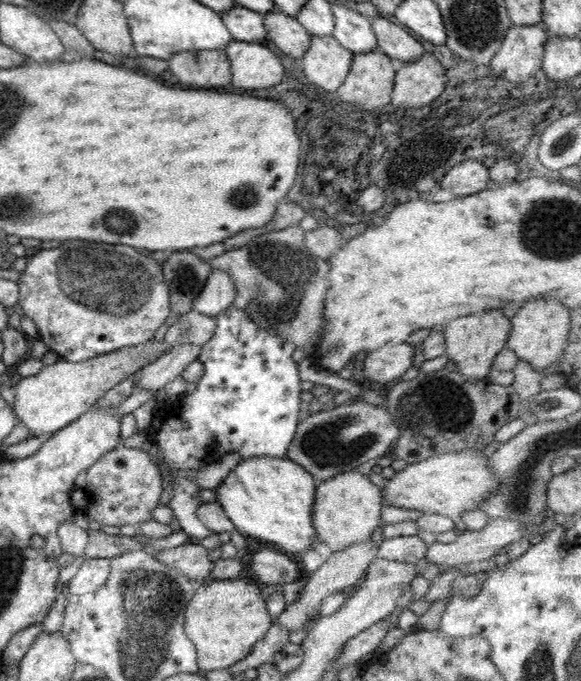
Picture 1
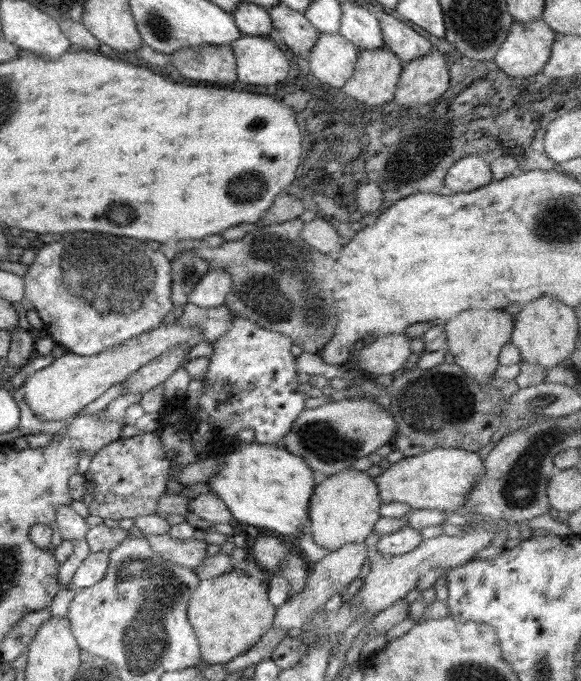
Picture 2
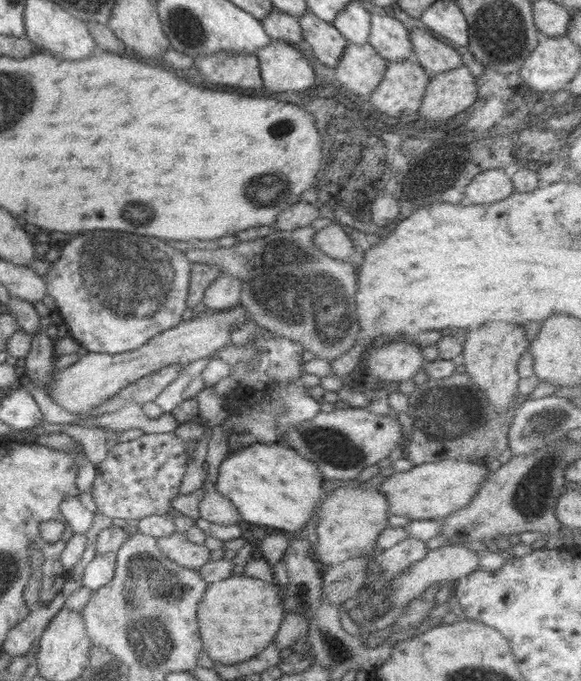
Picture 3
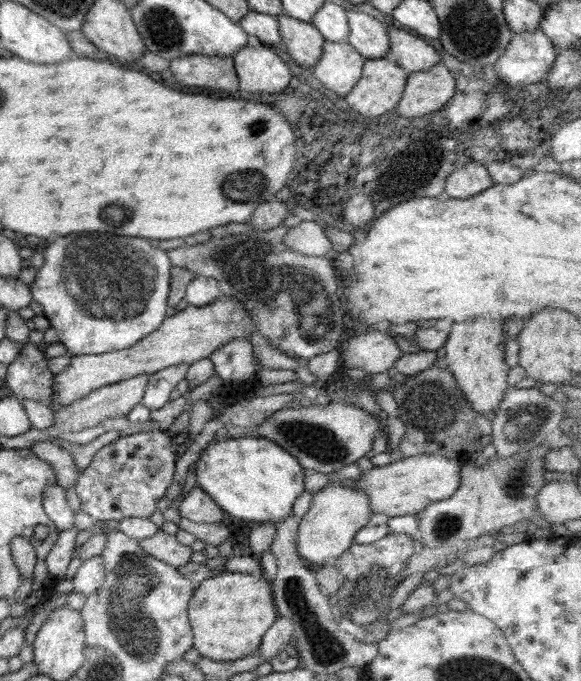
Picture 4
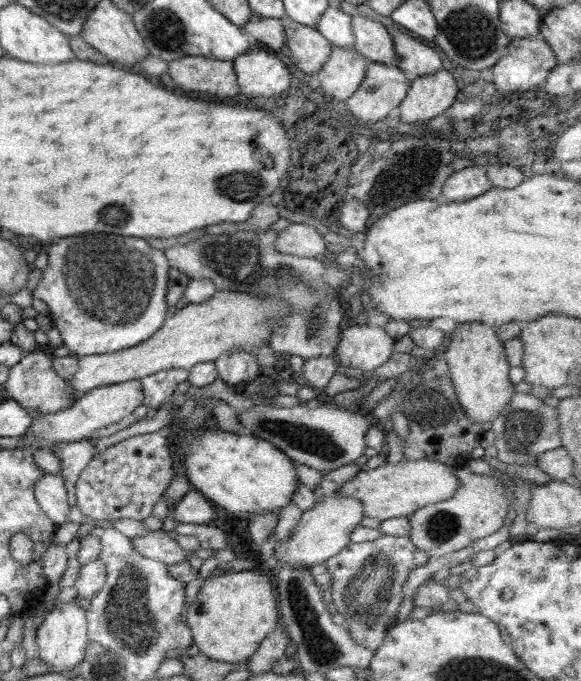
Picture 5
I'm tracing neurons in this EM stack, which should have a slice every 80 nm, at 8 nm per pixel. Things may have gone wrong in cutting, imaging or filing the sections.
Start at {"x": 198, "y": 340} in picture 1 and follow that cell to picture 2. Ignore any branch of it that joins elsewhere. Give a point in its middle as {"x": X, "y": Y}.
{"x": 214, "y": 323}

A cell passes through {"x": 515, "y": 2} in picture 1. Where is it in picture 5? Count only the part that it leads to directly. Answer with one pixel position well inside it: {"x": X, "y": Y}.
{"x": 519, "y": 19}

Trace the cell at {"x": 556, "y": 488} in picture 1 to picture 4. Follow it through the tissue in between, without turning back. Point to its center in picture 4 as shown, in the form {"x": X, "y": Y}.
{"x": 555, "y": 502}

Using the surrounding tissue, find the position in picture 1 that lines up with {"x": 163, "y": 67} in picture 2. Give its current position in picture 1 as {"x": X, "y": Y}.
{"x": 159, "y": 75}

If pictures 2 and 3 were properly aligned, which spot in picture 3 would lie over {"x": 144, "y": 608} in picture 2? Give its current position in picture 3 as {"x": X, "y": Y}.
{"x": 153, "y": 608}

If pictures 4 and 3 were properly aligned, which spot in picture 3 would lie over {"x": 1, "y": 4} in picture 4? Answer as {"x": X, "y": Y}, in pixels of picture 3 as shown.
{"x": 27, "y": 0}

